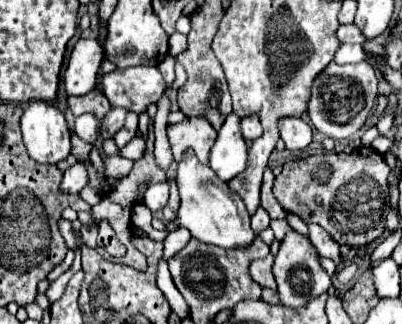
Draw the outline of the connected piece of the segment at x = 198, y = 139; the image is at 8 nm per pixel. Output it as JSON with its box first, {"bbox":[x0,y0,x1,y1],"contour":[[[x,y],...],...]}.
{"bbox":[168,117,216,163],"contour":[[[186,117],[180,123],[168,125],[168,139],[174,159],[178,159],[186,147],[192,147],[200,163],[208,163],[208,153],[216,141],[216,131],[204,117]]]}

